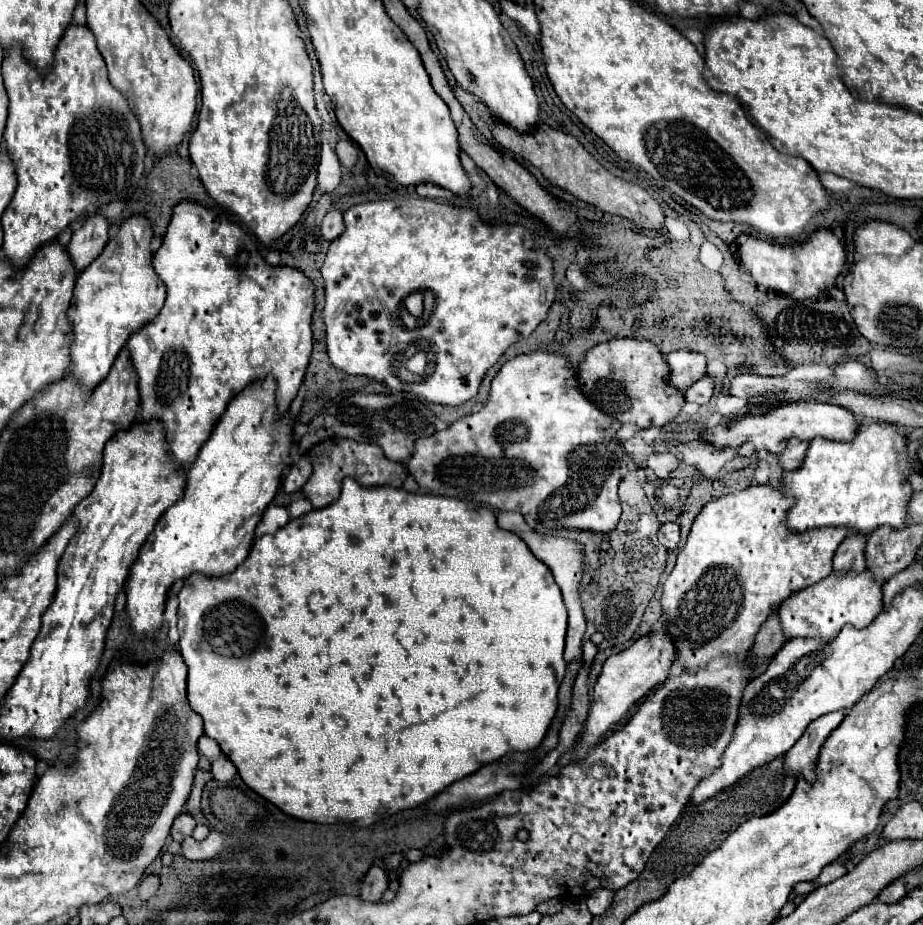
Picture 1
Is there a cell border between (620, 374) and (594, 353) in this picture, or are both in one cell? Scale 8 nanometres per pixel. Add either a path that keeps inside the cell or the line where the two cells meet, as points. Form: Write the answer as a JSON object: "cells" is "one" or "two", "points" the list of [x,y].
{"cells":"one","points":[[603,350]]}

